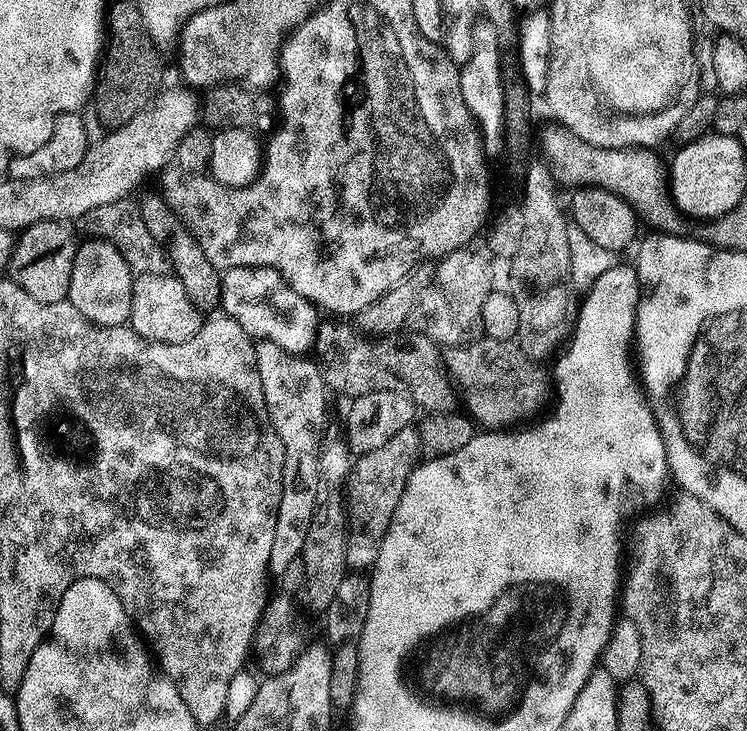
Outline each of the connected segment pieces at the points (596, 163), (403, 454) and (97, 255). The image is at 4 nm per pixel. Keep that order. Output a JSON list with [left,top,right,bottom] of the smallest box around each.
[[538,123,685,234],[344,427,420,570],[67,238,133,328]]

